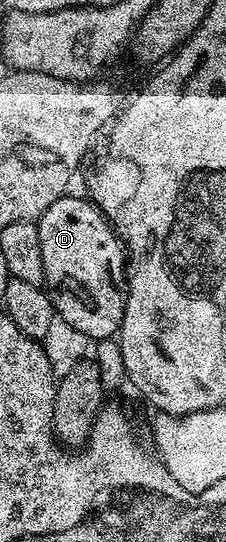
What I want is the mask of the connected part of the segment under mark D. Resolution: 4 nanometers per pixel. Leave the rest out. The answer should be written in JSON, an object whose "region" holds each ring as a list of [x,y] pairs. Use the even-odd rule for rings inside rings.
{"region":[[[65,195],[50,203],[46,211],[36,221],[38,243],[42,243],[42,267],[44,285],[55,309],[55,316],[65,320],[70,327],[82,331],[83,335],[95,339],[115,338],[120,332],[124,318],[124,308],[128,298],[128,278],[126,272],[126,249],[107,217],[91,200]]]}

